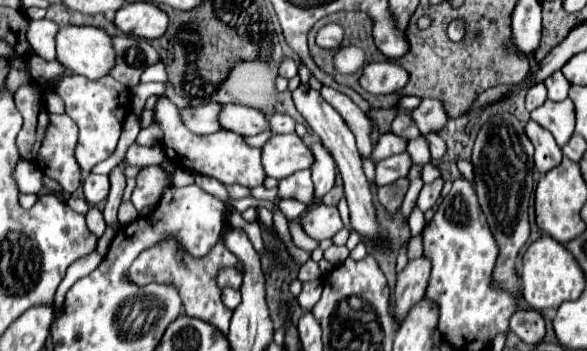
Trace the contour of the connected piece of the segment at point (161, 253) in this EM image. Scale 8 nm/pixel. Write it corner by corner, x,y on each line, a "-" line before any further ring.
167,240
165,244
157,244
153,248
141,252
135,258
135,262
131,264
131,268
127,270
127,278
137,286
145,286
149,282
177,284
177,290
181,292
185,312
189,316
193,316
193,318
201,318
201,320
213,324
217,330
221,330
225,334
225,332
229,332
231,310
221,306
221,302
219,302
219,286
213,284
213,272
217,272
217,264
233,264
237,270
241,270
237,260
233,260
233,254
225,252
225,248
221,248
221,244
217,244
213,248
213,252
209,252
209,256
205,260
189,260
185,256
185,252
181,252
181,248
177,248
175,240

